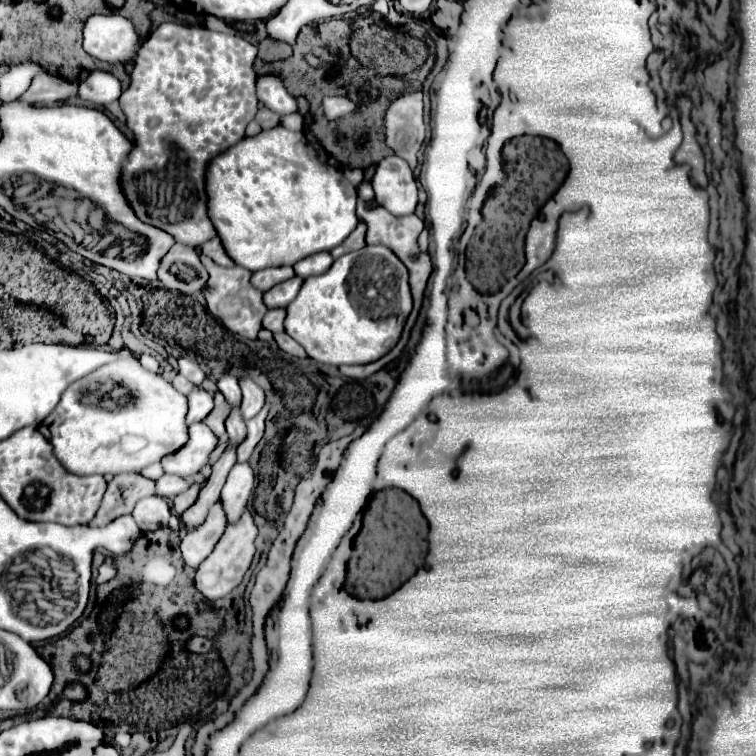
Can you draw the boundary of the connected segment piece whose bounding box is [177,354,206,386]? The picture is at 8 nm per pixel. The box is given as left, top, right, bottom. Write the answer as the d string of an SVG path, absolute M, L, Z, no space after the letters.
M183 354L183 357L177 360L178 362L178 373L184 376L190 383L194 383L195 386L200 386L206 374L202 371L198 363L189 360L189 355Z

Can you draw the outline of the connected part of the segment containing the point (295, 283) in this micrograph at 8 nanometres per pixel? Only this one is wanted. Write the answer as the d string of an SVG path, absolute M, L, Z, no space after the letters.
M290 277L288 281L282 281L280 285L274 285L272 289L264 291L264 305L268 309L274 309L274 307L286 307L294 297L296 293L300 291L304 279L302 277Z

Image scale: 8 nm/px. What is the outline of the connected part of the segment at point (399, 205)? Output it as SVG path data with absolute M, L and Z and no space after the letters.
M396 155L384 157L372 177L376 203L392 215L410 215L418 203L418 187L408 163Z

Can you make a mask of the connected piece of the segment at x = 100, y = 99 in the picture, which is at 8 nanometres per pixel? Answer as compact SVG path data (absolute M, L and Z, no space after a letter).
M94 71L80 85L80 97L84 101L92 101L98 105L108 105L122 95L120 81L104 71Z

